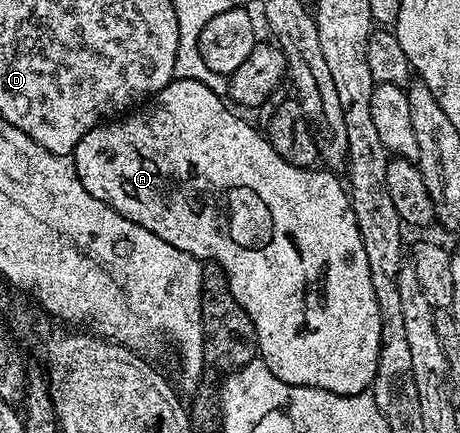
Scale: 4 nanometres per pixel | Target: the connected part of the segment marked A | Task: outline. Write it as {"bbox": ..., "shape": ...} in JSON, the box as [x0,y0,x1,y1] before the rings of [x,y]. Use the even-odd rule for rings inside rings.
{"bbox":[73,79,381,396],"shape":[[[174,79],[166,84],[150,102],[136,107],[130,114],[110,122],[99,124],[81,142],[77,142],[73,153],[75,173],[101,202],[105,202],[115,212],[120,212],[134,224],[140,224],[145,230],[157,234],[169,246],[177,246],[185,254],[195,257],[200,262],[214,262],[225,270],[229,290],[233,290],[233,298],[241,302],[245,314],[255,327],[259,356],[262,363],[273,370],[277,378],[286,384],[296,384],[297,387],[315,387],[331,391],[337,395],[356,396],[368,391],[374,385],[377,374],[377,358],[381,350],[381,310],[377,306],[377,294],[373,294],[373,278],[369,278],[369,261],[365,259],[365,245],[361,243],[361,230],[357,226],[357,218],[353,214],[351,197],[344,181],[338,180],[336,173],[331,170],[318,172],[318,167],[302,168],[293,166],[273,150],[266,135],[259,132],[247,120],[242,120],[235,112],[227,109],[228,101],[217,95],[209,86],[192,80]]]}

